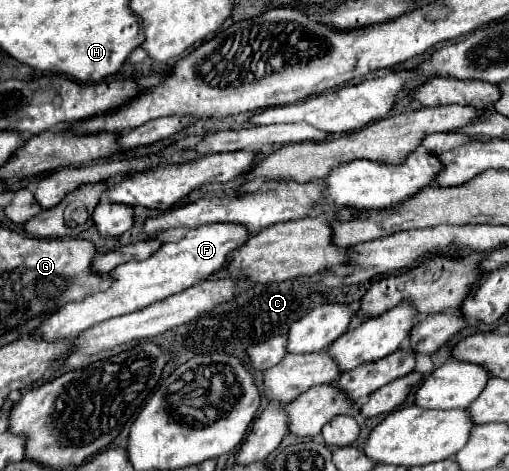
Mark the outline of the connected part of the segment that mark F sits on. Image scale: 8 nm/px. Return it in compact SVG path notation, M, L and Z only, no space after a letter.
M211 223L197 229L191 229L177 243L163 243L159 251L143 261L129 261L119 265L111 275L115 277L113 285L107 291L99 291L87 295L79 303L67 303L57 313L53 313L45 323L37 329L37 333L45 335L45 339L55 339L57 335L79 335L87 327L93 327L101 321L127 315L139 311L151 303L167 299L175 293L181 293L205 279L209 279L215 271L223 269L231 251L243 247L249 239L249 229L241 223Z

